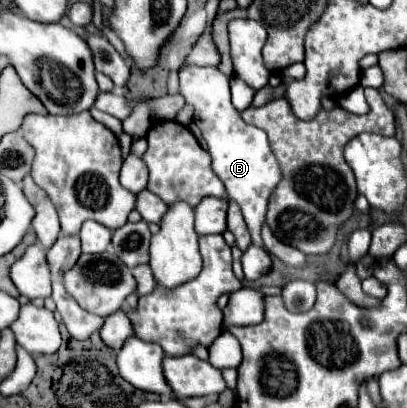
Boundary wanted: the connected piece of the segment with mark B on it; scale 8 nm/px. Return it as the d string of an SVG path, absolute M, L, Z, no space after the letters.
M183 68L179 72L179 92L183 94L185 102L193 106L193 122L209 146L207 150L213 158L213 172L225 184L229 200L235 200L241 206L253 244L263 246L261 228L265 224L267 202L271 192L281 182L281 166L271 152L267 134L261 128L243 122L241 114L231 104L229 76L219 72L219 68Z

